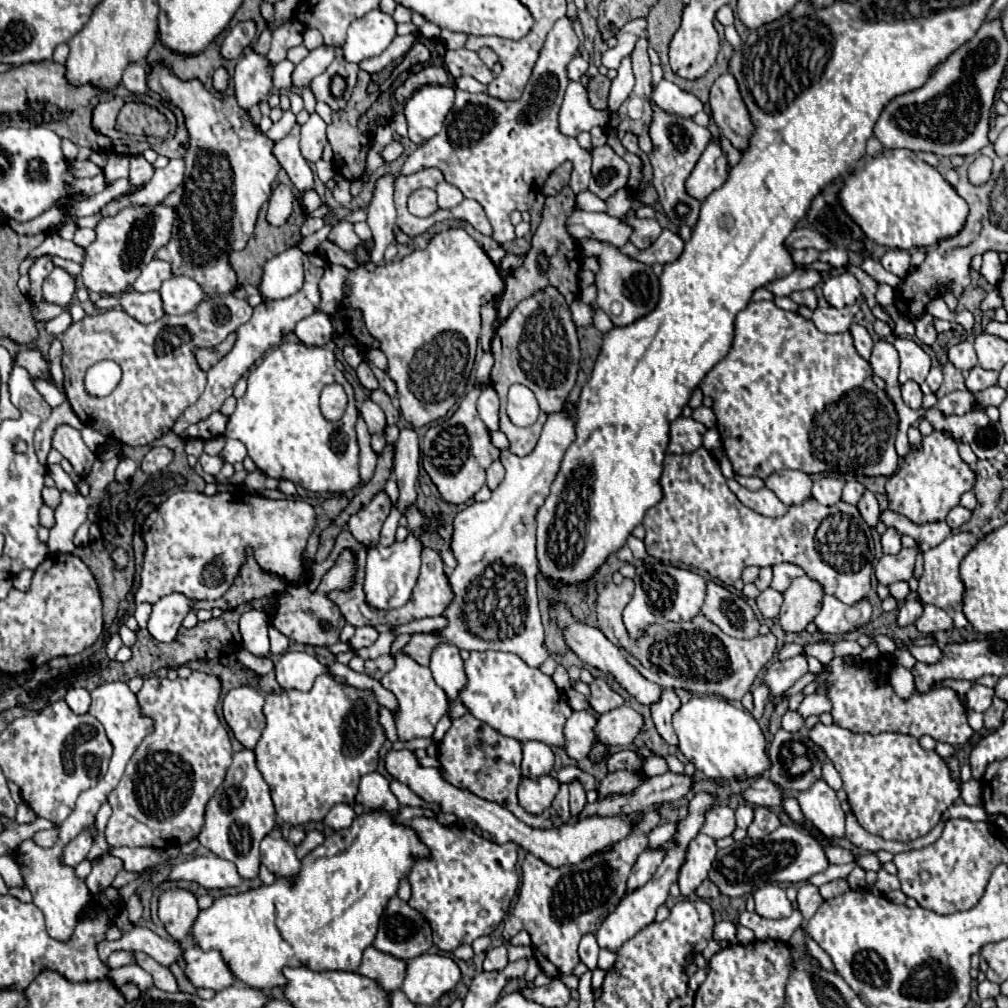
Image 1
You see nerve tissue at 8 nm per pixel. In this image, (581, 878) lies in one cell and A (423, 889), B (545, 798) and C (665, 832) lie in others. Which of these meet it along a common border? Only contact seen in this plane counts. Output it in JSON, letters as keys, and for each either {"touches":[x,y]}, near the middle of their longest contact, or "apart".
{"A":{"touches":[514,899]},"B":"apart","C":{"touches":[648,835]}}

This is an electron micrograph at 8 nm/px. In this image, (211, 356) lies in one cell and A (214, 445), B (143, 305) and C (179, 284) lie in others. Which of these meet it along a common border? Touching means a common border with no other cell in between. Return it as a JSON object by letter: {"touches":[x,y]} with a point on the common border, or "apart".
{"A":"apart","B":"apart","C":"apart"}

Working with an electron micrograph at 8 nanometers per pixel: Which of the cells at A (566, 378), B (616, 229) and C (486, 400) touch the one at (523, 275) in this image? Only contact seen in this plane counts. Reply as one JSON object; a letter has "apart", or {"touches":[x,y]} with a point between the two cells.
{"A":{"touches":[533,294]},"B":{"touches":[567,228]},"C":"apart"}

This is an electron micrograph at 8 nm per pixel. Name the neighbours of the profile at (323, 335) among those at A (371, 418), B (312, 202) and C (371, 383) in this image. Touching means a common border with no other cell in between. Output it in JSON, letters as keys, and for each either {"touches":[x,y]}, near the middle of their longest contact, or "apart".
{"A":"apart","B":"apart","C":"apart"}

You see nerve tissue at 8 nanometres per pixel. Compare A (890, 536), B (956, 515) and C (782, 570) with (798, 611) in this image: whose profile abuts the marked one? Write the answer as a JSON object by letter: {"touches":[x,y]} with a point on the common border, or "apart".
{"A":"apart","B":"apart","C":{"touches":[792,581]}}

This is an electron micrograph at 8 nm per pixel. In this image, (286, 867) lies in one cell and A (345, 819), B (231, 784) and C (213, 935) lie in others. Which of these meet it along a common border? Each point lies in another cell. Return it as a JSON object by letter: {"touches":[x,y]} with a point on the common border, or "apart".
{"A":"apart","B":{"touches":[260,843]},"C":{"touches":[294,875]}}

